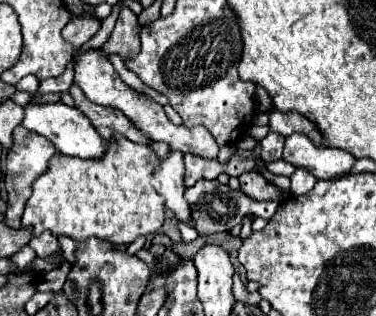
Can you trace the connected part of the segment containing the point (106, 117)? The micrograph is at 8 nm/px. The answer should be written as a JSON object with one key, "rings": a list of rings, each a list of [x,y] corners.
{"rings":[[[76,82],[72,84],[70,94],[76,102],[76,108],[82,110],[90,118],[92,126],[104,140],[108,140],[112,136],[112,132],[120,132],[122,136],[126,136],[132,142],[142,142],[142,144],[148,142],[148,136],[144,132],[138,132],[138,128],[126,116],[122,116],[122,112],[118,112],[118,108],[106,108],[106,106],[98,106],[98,104],[86,100],[84,92],[78,88]]]}

